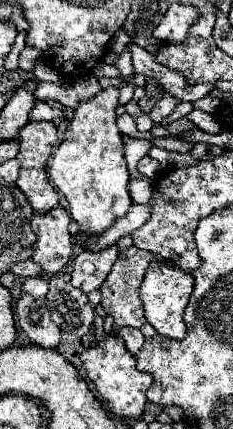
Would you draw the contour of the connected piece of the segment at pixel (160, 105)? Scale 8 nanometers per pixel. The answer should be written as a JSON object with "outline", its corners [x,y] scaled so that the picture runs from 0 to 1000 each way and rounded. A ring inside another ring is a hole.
{"outline":[[[704,217],[704,226],[670,240],[670,254],[652,254],[644,277],[652,277],[661,287],[687,287],[704,273],[721,273],[721,268],[747,259],[755,240],[764,240],[764,231],[755,231],[755,226],[738,226],[730,217]]]}

